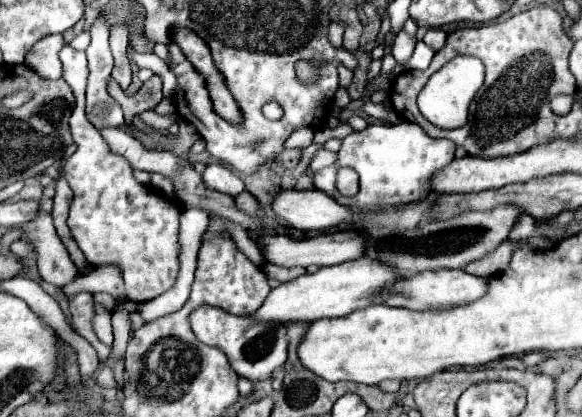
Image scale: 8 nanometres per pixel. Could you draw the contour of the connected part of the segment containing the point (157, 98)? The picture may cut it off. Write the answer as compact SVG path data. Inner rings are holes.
M151 76L141 86L141 90L135 96L119 94L119 84L113 82L113 78L109 78L109 94L121 104L127 122L131 122L131 118L135 114L141 114L145 110L153 110L163 100L163 94L161 94L161 76Z

